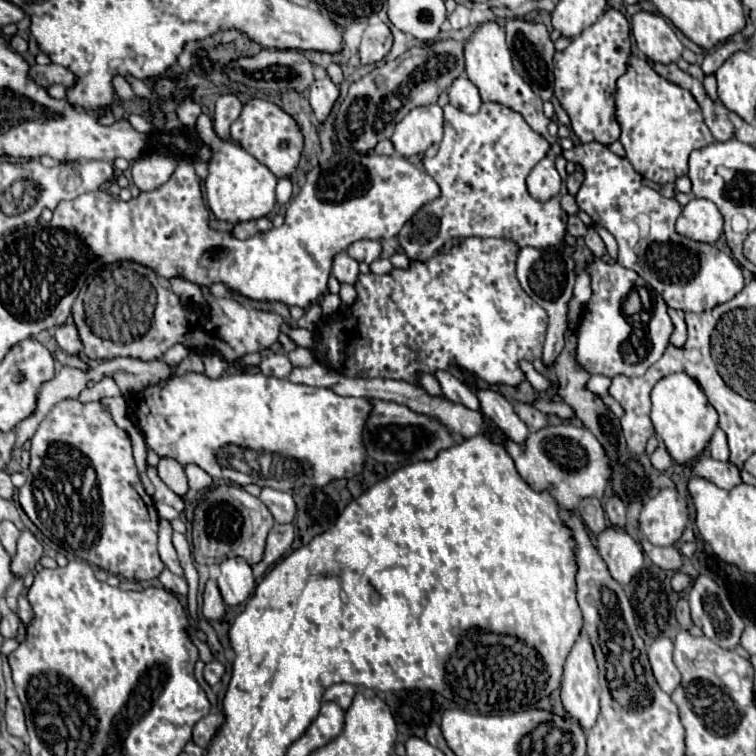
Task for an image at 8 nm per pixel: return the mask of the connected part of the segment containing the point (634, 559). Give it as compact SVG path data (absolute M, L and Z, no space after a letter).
M606 528L596 540L596 548L606 562L610 576L618 584L628 584L644 564L642 546L618 528Z

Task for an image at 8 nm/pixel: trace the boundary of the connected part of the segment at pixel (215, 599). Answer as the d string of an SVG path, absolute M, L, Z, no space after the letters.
M208 580L206 582L206 588L204 588L204 606L202 606L202 614L206 620L218 620L222 618L224 614L224 602L222 602L222 596L218 592L218 586L214 580Z

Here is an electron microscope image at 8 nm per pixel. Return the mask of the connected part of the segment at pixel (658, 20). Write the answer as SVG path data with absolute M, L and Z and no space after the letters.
M638 12L632 16L632 34L636 46L650 62L672 64L680 58L684 46L674 34L674 28L658 14Z

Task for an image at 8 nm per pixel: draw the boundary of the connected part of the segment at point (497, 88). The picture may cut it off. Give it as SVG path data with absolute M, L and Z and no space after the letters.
M484 22L468 40L466 40L466 74L472 80L472 84L480 90L482 102L498 102L514 112L520 112L526 122L544 136L548 142L554 142L552 136L548 134L548 124L550 120L542 112L542 100L532 92L532 88L522 80L522 76L514 70L512 66L512 56L506 46L506 36L504 30L496 22Z

